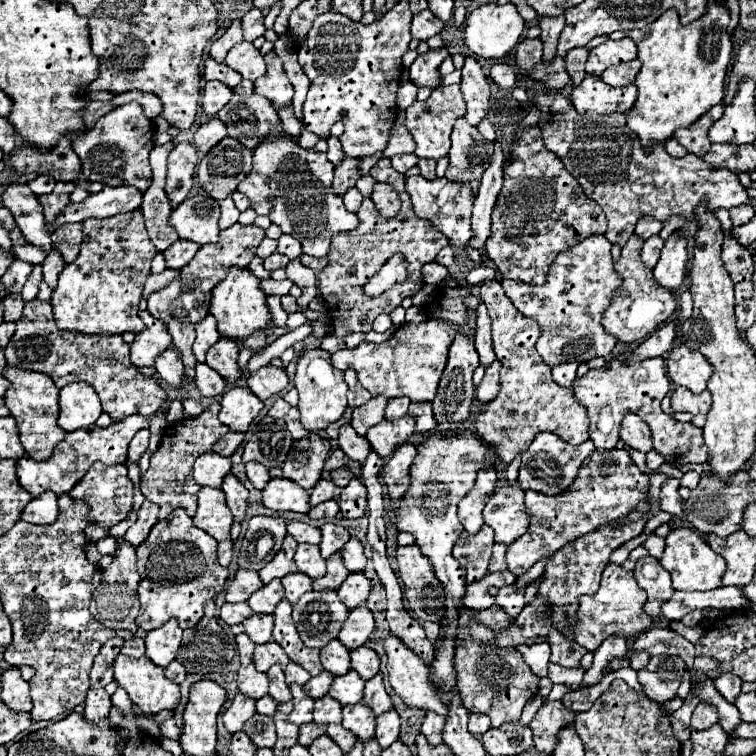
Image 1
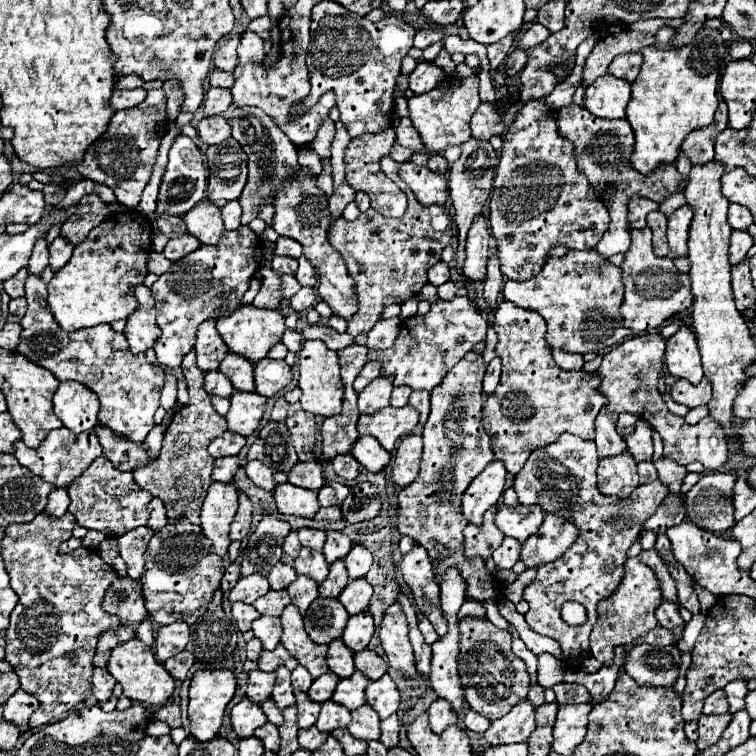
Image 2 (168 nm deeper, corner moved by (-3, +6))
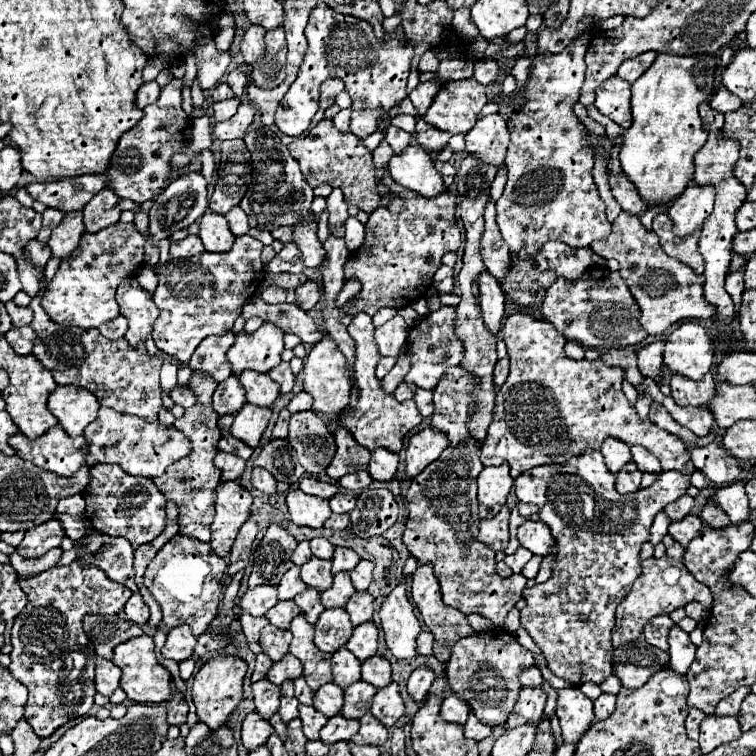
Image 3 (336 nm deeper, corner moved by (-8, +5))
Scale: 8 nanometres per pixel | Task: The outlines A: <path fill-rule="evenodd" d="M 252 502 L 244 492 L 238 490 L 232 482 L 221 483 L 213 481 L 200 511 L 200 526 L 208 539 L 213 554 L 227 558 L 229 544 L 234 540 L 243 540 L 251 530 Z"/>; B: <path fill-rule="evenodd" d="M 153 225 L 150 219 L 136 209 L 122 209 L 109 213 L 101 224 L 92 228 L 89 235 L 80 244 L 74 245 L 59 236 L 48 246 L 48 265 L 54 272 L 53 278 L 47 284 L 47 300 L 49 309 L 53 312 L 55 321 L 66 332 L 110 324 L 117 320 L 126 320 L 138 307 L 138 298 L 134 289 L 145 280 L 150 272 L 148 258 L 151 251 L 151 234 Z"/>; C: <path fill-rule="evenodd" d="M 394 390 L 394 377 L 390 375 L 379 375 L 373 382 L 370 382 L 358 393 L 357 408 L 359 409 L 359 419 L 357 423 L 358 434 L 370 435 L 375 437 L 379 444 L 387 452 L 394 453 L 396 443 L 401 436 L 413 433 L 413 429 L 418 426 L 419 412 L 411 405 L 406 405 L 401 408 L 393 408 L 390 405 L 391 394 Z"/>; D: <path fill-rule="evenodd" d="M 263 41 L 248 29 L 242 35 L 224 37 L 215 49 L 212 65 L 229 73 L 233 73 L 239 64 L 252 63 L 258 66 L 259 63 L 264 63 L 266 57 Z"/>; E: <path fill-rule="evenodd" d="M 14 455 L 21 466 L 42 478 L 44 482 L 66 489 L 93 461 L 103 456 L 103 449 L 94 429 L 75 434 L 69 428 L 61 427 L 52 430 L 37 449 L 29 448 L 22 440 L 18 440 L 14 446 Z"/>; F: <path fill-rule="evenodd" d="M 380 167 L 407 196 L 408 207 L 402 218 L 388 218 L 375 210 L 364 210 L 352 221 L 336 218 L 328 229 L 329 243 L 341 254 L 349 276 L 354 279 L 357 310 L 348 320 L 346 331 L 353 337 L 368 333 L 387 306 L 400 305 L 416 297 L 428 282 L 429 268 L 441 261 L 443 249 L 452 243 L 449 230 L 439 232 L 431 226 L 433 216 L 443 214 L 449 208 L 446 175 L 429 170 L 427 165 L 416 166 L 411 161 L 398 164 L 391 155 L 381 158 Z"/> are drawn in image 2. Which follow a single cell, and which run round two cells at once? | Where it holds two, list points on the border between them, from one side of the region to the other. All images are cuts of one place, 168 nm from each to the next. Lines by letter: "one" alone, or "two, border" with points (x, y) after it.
A: two, border (238, 490), (237, 508), (229, 526), (229, 539), (231, 541)
B: two, border (74, 245), (70, 258), (54, 272)
C: two, border (389, 405), (373, 413), (360, 415)
D: two, border (241, 35), (236, 48), (237, 61), (239, 63)
E: one
F: two, border (400, 164), (397, 170), (400, 179), (421, 203), (425, 205), (438, 204), (447, 208)

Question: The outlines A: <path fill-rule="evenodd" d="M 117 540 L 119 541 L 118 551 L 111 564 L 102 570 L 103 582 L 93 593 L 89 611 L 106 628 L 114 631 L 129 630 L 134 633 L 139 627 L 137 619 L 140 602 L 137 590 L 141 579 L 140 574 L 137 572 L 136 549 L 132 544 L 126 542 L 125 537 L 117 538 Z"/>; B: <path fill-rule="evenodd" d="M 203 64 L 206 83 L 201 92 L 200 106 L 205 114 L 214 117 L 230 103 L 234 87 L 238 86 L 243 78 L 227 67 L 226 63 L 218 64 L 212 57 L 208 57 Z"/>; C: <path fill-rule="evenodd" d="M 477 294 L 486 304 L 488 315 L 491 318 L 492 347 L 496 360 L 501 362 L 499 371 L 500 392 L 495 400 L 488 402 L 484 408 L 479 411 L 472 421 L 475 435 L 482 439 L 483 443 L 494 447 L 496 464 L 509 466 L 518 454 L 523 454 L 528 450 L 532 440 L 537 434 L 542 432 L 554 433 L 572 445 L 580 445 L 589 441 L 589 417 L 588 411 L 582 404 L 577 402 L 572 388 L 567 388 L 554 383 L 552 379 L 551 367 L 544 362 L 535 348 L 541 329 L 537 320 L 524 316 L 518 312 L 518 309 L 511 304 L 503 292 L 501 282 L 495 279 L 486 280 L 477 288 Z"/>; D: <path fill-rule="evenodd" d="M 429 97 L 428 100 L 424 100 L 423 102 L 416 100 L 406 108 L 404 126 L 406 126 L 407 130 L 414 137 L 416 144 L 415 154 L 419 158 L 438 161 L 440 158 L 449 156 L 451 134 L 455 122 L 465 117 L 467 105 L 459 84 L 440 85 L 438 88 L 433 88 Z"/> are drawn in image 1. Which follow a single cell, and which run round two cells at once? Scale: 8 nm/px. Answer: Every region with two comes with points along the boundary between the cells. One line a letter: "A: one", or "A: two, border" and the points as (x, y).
A: one
B: two, border (206, 81), (216, 79), (232, 89)
C: one
D: one

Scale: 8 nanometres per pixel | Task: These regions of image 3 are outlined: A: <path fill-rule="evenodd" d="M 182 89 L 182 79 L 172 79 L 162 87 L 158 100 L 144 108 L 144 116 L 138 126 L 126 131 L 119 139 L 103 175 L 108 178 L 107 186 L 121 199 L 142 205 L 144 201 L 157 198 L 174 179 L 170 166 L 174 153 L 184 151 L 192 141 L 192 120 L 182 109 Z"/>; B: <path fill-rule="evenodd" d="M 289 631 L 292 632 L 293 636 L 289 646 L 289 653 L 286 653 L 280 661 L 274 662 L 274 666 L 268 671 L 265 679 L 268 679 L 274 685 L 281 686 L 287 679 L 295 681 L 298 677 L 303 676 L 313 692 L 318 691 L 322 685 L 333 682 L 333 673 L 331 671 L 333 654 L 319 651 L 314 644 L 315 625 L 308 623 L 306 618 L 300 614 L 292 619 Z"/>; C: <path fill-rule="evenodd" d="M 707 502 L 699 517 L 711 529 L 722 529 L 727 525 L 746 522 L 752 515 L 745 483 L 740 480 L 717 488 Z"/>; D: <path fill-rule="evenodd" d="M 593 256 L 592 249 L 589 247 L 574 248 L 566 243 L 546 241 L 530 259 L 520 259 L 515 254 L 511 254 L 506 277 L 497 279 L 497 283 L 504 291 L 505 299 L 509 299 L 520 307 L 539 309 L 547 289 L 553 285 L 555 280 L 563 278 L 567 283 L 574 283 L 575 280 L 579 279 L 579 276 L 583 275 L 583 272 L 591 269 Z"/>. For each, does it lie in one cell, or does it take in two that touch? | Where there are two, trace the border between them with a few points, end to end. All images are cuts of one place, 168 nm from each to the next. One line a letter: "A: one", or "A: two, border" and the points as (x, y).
A: one
B: two, border (289, 651), (299, 660), (303, 675)
C: two, border (708, 503), (712, 502), (719, 507), (731, 523)
D: one

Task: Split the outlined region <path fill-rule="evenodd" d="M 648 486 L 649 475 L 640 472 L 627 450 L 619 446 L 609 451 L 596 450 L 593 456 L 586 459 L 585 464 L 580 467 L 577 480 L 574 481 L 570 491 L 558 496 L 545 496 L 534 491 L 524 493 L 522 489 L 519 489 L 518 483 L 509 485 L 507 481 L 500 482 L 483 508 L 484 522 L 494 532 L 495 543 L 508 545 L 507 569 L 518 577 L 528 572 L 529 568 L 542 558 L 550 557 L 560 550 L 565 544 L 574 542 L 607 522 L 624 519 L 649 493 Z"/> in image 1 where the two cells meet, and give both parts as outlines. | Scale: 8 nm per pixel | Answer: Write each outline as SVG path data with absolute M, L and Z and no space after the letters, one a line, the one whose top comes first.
M619 446L609 451L596 450L580 467L570 491L558 496L525 492L525 508L530 517L530 527L518 540L508 545L507 569L517 577L521 576L536 562L546 556L550 557L565 544L574 542L607 522L624 519L649 493L648 486L649 475L640 472L627 450Z
M502 481L489 497L483 508L484 522L495 534L495 543L512 544L530 527L530 517L525 508L525 493L519 489L518 483L509 485Z

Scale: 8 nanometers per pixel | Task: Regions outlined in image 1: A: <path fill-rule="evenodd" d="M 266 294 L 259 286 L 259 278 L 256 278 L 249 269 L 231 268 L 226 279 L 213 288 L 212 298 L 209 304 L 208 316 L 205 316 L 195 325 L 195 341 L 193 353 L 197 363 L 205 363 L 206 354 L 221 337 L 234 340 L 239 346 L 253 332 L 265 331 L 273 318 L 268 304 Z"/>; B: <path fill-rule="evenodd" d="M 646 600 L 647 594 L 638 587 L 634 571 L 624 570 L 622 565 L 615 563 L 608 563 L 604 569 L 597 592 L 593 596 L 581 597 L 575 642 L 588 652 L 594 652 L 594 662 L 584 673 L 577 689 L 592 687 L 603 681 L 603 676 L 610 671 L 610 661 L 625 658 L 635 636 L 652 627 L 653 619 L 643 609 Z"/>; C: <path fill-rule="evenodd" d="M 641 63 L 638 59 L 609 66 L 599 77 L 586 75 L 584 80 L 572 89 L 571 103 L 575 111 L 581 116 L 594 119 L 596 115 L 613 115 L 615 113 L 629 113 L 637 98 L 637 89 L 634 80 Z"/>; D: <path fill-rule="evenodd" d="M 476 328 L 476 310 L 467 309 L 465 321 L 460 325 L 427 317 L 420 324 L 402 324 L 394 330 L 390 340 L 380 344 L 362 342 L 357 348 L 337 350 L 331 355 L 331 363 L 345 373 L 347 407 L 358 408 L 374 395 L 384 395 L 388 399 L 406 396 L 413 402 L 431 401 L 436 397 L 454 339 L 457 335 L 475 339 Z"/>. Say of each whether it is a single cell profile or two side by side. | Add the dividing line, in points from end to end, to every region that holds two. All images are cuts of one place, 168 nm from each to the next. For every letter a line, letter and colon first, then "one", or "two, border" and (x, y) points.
A: two, border (208, 313), (214, 318), (215, 328), (221, 336)
B: two, border (629, 642), (620, 635), (609, 635), (597, 647), (595, 652)
C: two, border (598, 77), (614, 86), (633, 83)
D: two, border (345, 373), (350, 368), (356, 374), (361, 385), (371, 395)

